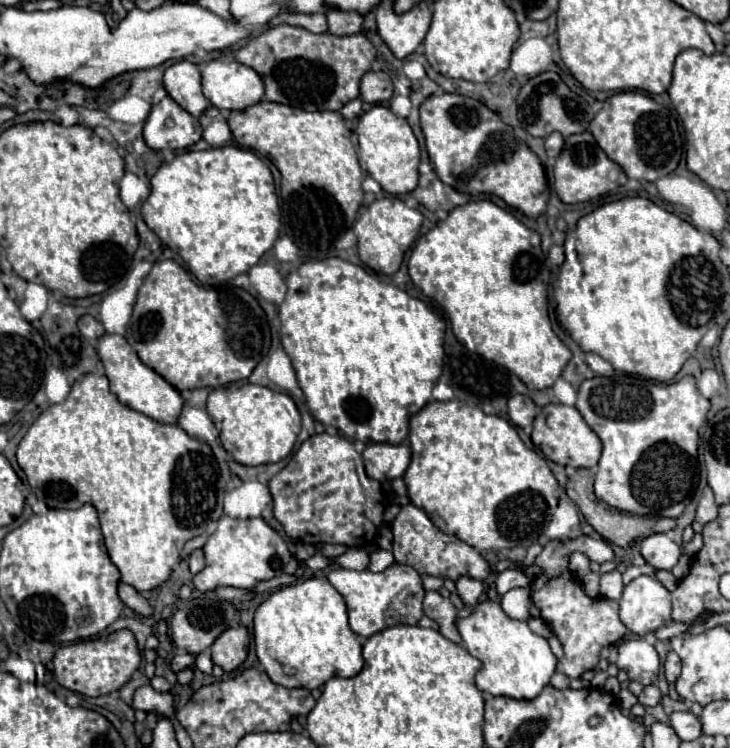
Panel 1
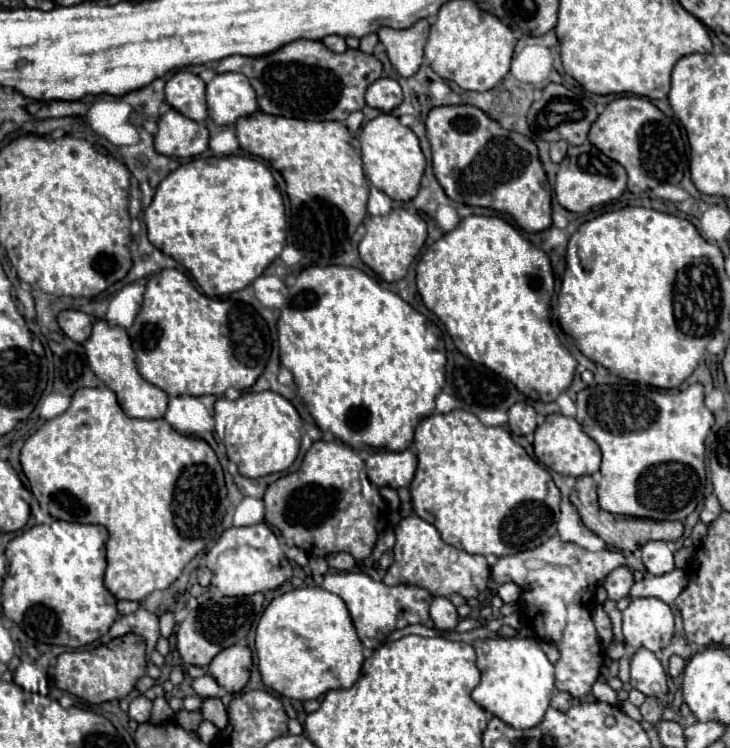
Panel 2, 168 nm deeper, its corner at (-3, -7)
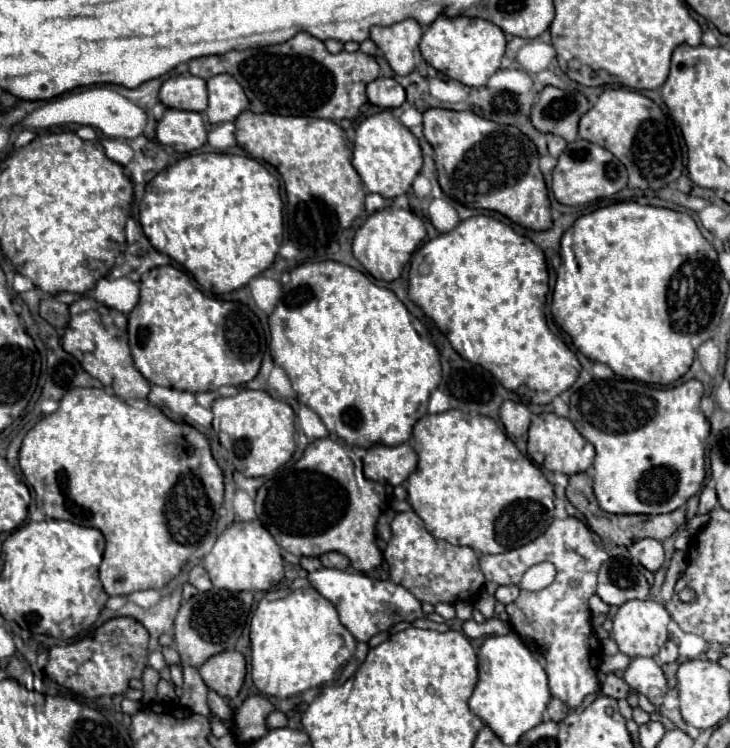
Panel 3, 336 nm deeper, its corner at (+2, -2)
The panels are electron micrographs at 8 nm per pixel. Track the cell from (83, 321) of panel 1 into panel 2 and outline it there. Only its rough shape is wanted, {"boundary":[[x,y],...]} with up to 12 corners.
{"boundary":[[62,311],[58,325],[72,341],[90,337],[94,319],[82,311]]}

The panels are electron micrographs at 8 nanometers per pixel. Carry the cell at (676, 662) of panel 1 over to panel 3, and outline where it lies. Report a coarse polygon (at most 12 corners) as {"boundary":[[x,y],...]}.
{"boundary":[[667,640],[659,652],[659,660],[675,662],[679,656],[677,644]]}

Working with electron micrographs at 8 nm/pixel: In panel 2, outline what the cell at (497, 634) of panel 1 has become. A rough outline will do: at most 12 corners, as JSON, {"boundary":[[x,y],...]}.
{"boundary":[[538,639],[474,641],[472,699],[516,729],[556,693]]}

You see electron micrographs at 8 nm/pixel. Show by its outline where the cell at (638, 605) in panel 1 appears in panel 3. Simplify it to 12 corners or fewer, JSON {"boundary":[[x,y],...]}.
{"boundary":[[631,600],[613,618],[629,658],[653,658],[669,638],[669,612]]}

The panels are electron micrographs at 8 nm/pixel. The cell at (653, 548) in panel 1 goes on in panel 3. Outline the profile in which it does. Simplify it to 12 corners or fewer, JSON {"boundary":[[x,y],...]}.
{"boundary":[[637,540],[629,548],[649,572],[665,562],[659,540]]}

